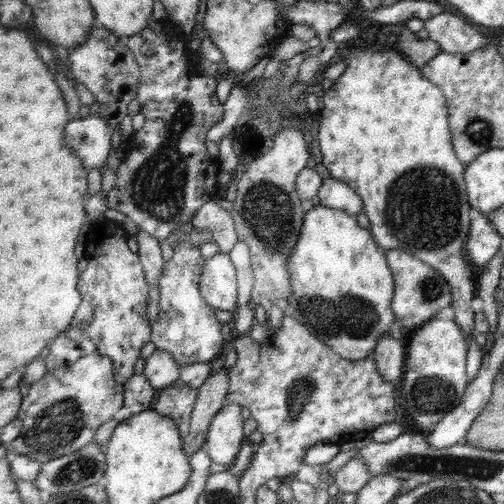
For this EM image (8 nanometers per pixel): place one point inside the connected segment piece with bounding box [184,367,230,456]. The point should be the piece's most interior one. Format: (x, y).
(212, 394)

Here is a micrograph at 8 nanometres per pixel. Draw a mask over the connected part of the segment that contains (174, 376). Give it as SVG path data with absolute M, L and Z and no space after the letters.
M157 349L146 360L144 373L156 389L163 391L180 378L179 366L174 353Z

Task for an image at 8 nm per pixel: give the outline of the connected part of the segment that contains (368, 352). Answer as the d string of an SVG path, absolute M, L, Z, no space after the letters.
M320 205L313 206L304 214L304 224L298 239L296 249L288 262L292 281L288 314L340 358L362 360L371 356L378 344L378 338L388 336L396 320L392 311L394 279L385 252L377 247L370 230L358 225L355 215Z

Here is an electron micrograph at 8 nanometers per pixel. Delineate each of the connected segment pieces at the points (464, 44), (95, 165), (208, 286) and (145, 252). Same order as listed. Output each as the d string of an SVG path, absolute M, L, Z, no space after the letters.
M443 13L424 21L429 38L442 46L442 51L466 53L480 50L488 44L489 37L483 36L477 27L464 16Z
M95 112L68 124L68 144L80 156L88 173L94 169L102 172L104 166L108 166L114 149L112 138L114 130Z
M218 252L212 258L205 260L204 272L199 278L199 289L203 291L204 300L208 305L218 308L218 310L228 310L232 312L236 308L236 270L235 263L231 262L228 253Z
M139 228L137 239L148 282L150 286L158 286L160 289L162 276L164 276L164 266L166 266L164 250L162 250L160 242L152 234L148 234L144 228Z

